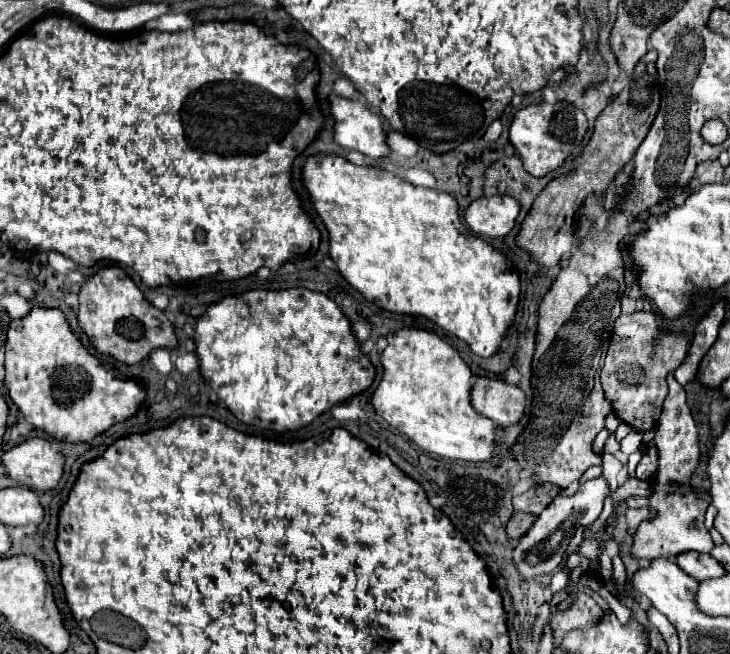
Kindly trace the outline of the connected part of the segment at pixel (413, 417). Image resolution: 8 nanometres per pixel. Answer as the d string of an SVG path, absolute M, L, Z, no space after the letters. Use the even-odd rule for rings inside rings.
M420 328L390 332L386 340L388 346L380 354L382 382L372 396L376 414L426 452L448 460L490 460L496 424L470 406L472 372L458 352L436 334Z

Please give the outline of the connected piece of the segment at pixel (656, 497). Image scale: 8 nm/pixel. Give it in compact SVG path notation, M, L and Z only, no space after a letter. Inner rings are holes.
M670 374L666 406L662 408L652 440L658 448L658 470L652 480L652 494L648 502L650 502L650 510L656 516L642 520L636 532L632 534L632 556L642 560L642 558L660 558L660 556L674 558L676 554L688 552L688 550L710 552L714 542L710 538L708 528L704 526L704 514L706 514L708 502L698 498L698 494L692 492L692 486L690 486L690 480L696 468L700 466L700 458L702 458L700 444L698 444L698 426L686 404L686 390L674 378L674 374Z

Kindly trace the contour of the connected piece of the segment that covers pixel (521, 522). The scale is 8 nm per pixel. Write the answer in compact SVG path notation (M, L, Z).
M516 512L512 514L512 518L506 524L506 534L510 540L518 540L522 534L526 534L526 530L532 526L534 522L534 514L524 514L524 512Z

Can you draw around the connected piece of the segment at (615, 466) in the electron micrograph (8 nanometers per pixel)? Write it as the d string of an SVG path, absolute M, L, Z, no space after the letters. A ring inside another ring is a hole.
M604 453L602 455L602 475L608 482L610 490L616 490L619 486L618 474L623 468L623 464L613 455Z

